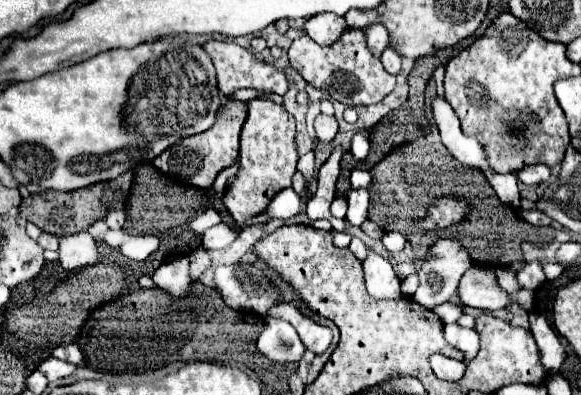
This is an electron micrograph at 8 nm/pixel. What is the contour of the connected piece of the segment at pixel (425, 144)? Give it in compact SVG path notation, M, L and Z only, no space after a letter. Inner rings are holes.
M431 130L427 136L395 148L387 158L371 168L371 176L373 182L369 186L369 220L377 222L383 230L401 232L413 246L417 258L427 258L429 248L437 240L449 238L457 240L469 252L475 264L479 262L479 266L505 268L517 260L523 260L523 242L529 242L533 246L547 246L555 236L555 230L551 226L535 228L521 220L511 206L501 204L495 196L495 190L491 188L491 184L487 184L487 178L481 172L465 168L447 152L437 130ZM443 196L451 196L453 200L467 200L471 204L467 218L443 230L423 230L415 226L415 220L427 216L431 202Z

